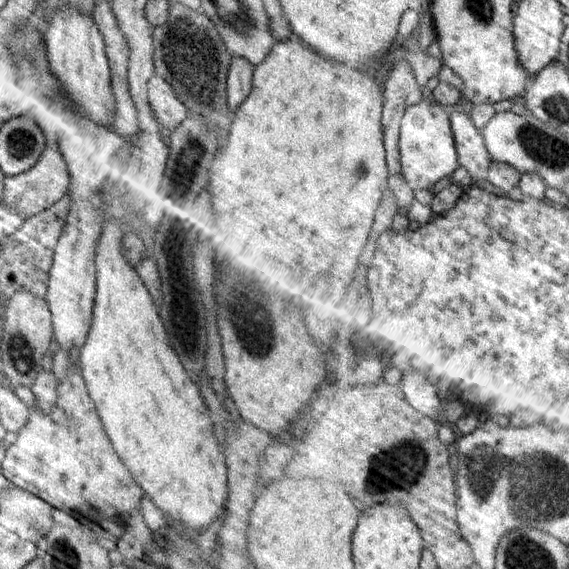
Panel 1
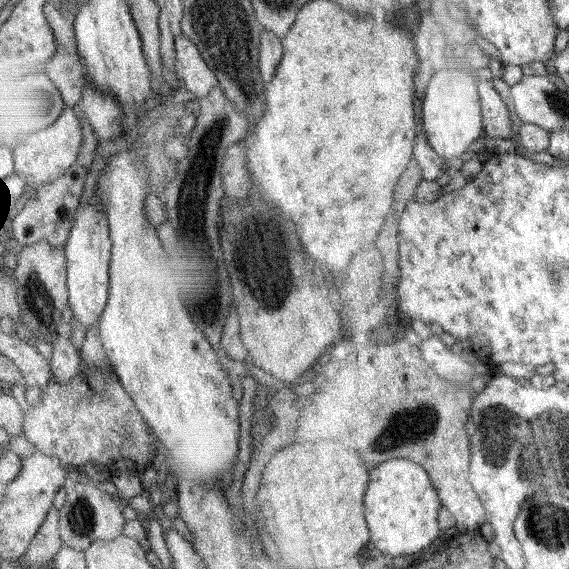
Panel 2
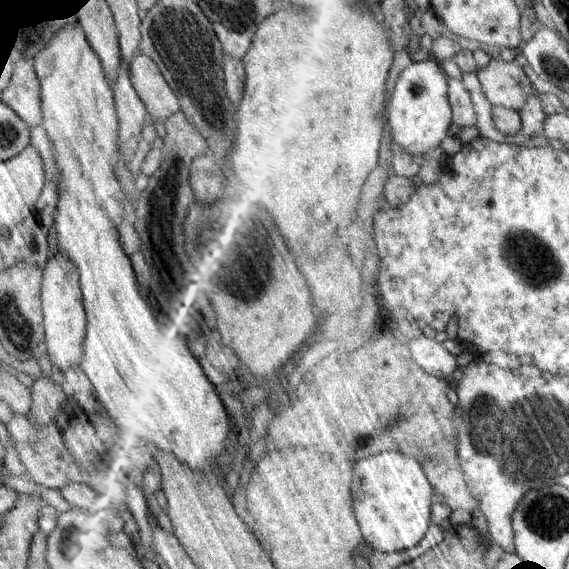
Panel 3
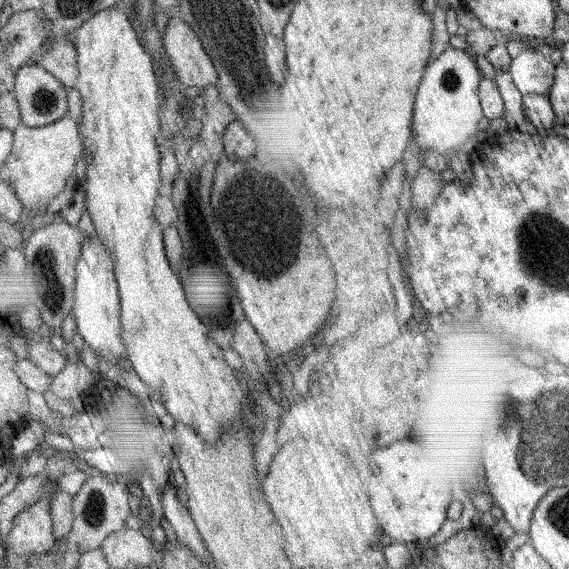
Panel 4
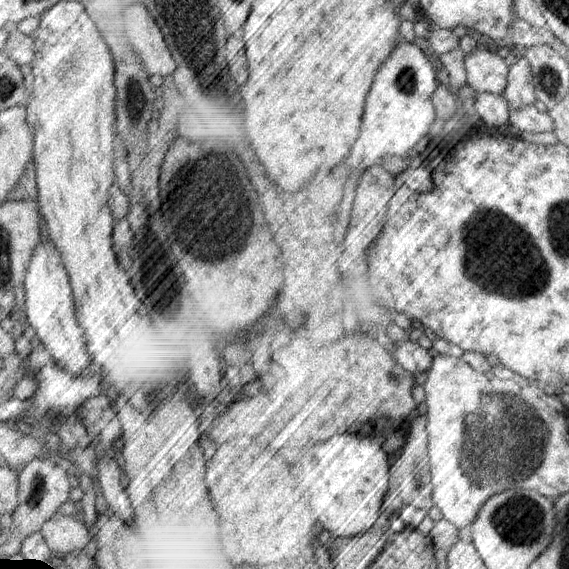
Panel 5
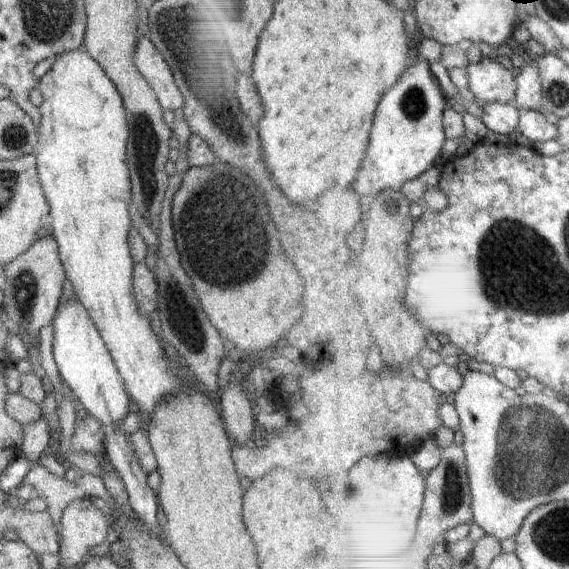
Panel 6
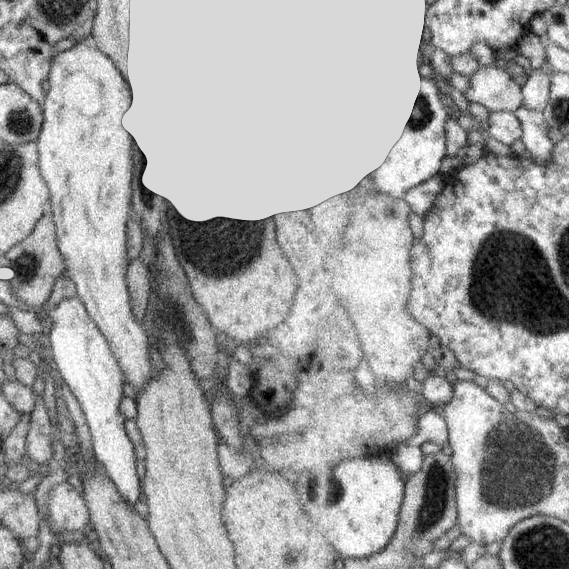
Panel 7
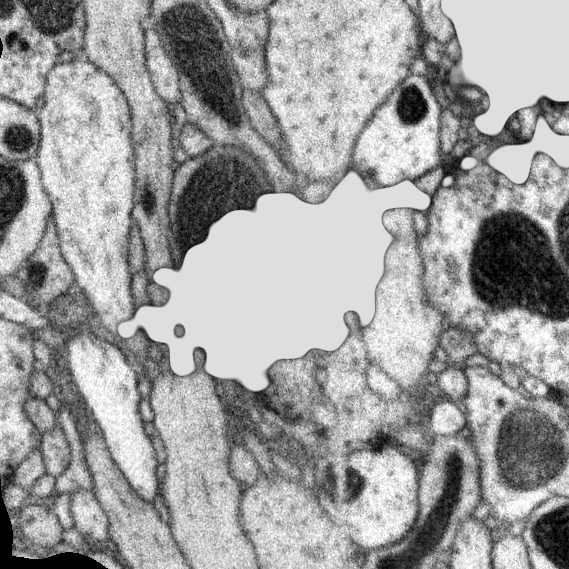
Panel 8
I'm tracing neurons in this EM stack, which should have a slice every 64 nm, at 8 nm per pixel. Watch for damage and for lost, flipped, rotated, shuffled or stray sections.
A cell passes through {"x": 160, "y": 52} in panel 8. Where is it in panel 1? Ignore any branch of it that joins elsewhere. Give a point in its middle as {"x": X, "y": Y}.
{"x": 171, "y": 113}

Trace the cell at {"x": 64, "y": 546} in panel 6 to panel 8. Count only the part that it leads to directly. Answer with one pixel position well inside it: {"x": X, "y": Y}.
{"x": 89, "y": 518}

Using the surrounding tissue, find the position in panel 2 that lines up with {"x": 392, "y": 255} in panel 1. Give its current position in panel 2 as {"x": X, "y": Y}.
{"x": 420, "y": 219}

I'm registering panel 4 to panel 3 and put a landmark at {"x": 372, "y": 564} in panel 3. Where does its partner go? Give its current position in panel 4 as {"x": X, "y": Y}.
{"x": 390, "y": 553}

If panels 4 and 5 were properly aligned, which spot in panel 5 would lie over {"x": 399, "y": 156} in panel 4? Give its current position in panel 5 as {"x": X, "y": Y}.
{"x": 352, "y": 152}

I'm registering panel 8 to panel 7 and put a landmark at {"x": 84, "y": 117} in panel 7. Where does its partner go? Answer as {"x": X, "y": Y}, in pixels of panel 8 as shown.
{"x": 78, "y": 127}

